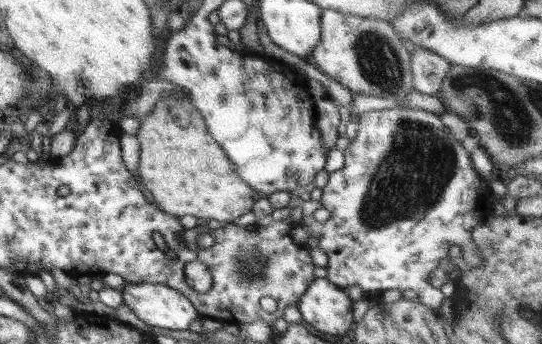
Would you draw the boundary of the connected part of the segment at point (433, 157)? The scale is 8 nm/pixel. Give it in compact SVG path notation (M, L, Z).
M400 106L391 109L373 110L362 113L357 118L358 129L355 139L350 143L348 149L344 149L344 166L334 172L329 173L329 180L323 187L322 197L320 199L321 207L330 211L330 218L322 224L322 236L319 240L320 251L324 251L328 256L328 265L326 266L326 278L340 288L348 287L348 285L358 285L362 291L369 293L371 291L386 291L386 289L398 289L403 293L412 295L419 303L425 307L439 310L442 307L445 296L441 293L440 288L436 289L434 285L430 285L428 276L438 267L440 267L440 259L444 259L448 255L448 248L452 245L462 247L462 257L470 269L480 267L484 263L484 256L480 252L480 248L471 240L470 230L478 224L482 219L498 212L498 200L490 190L489 181L481 178L475 167L472 166L470 153L462 146L462 142L456 139L450 128L444 125L444 122L437 117L436 114L424 109L402 109Z

